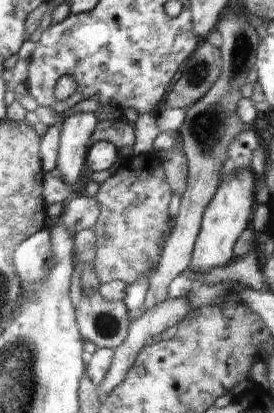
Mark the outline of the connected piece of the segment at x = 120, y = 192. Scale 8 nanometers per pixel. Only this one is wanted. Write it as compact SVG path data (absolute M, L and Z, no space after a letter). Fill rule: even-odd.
M149 148L149 154L141 158L128 158L117 172L99 185L98 193L93 198L100 207L100 215L93 229L96 233L94 267L101 284L123 281L126 285L132 285L142 277L147 279L160 263L162 247L173 227L172 219L168 214L168 205L173 192L168 185L165 173L163 162L157 157L157 153Z

